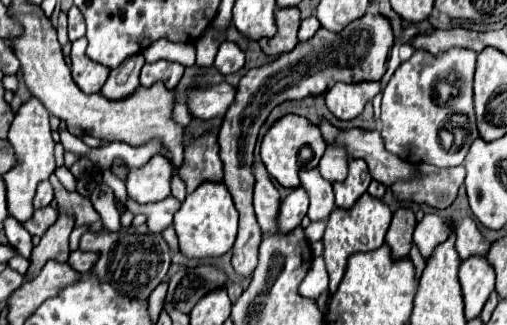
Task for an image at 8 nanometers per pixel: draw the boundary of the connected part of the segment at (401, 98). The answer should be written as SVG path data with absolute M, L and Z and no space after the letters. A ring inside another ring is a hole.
M453 48L447 50L439 56L431 56L425 50L415 50L415 54L403 62L395 74L391 76L389 84L383 90L383 100L381 100L381 138L385 148L399 156L405 162L411 164L419 164L419 162L427 162L439 168L453 168L465 162L467 150L471 146L471 142L477 138L477 130L475 130L475 110L473 110L473 72L476 69L477 54L473 50L465 50L465 48ZM449 74L455 74L457 78L463 80L463 84L469 84L469 92L461 92L461 98L453 98L451 104L445 106L437 106L437 102L433 100L433 86L439 80L445 80ZM449 114L465 114L471 118L471 138L467 138L461 148L457 148L457 152L447 152L441 146L441 138L439 138L439 130L443 128L445 120Z

